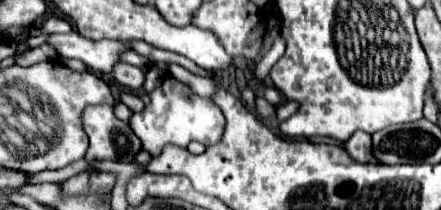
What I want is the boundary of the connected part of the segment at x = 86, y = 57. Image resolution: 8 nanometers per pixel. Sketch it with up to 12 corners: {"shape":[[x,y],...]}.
{"shape":[[76,30],[52,34],[46,44],[60,58],[76,58],[108,74],[124,42],[90,40]]}

